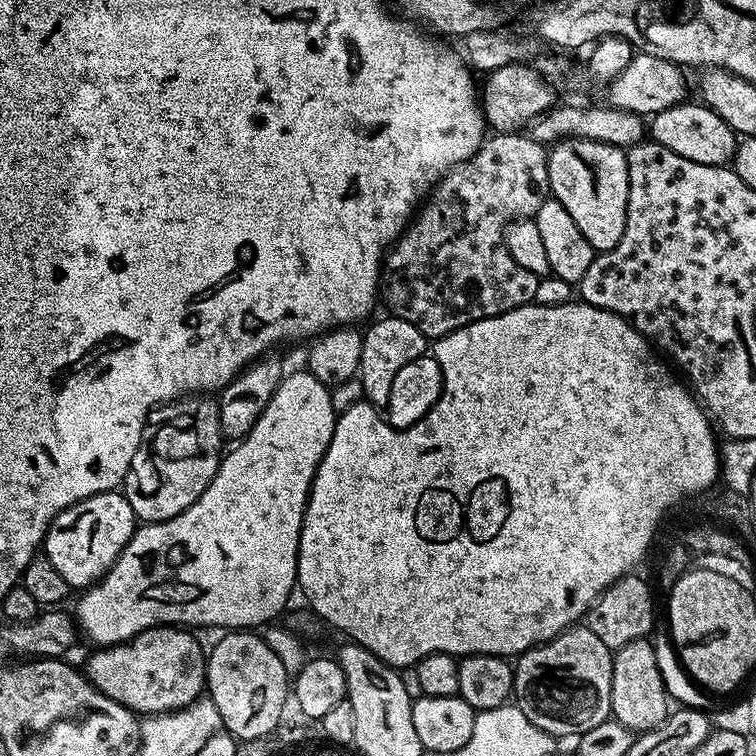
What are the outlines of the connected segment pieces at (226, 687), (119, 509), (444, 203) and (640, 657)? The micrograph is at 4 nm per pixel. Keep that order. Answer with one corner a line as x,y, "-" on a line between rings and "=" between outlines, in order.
232,630
221,636
207,653
206,692
218,706
223,731
240,742
270,734
285,719
284,707
290,704
290,675
263,635
252,630
=
113,490
94,494
66,510
62,510
52,520
48,533
44,536
43,555
66,578
69,589
91,588
114,566
124,547
135,534
138,521
130,502
126,502
123,491
=
502,132
492,134
485,139
484,144
466,162
454,166
443,178
436,183
435,188
428,193
426,199
421,203
414,219
409,223
407,229
396,240
396,243
388,249
380,270
380,291
378,293
382,304
385,304
387,311
393,316
402,318
429,338
439,338
466,326
475,320
481,320
487,316
497,316
503,312
509,312
511,308
521,308
523,304
533,303
536,299
538,282
541,277
530,274
530,270
522,270
518,262
510,254
510,250
504,245
504,233
508,231
509,224
514,220
535,217
537,210
542,206
542,202
550,199
550,174
548,173
549,149
532,137
531,134
521,134
520,132
=
651,639
626,642
626,646
615,649
612,657
612,677
610,678
610,702
612,703
611,719
622,722
634,734
648,732
658,727
670,713
670,697
664,685
662,671
659,669
658,658
655,656
656,645

